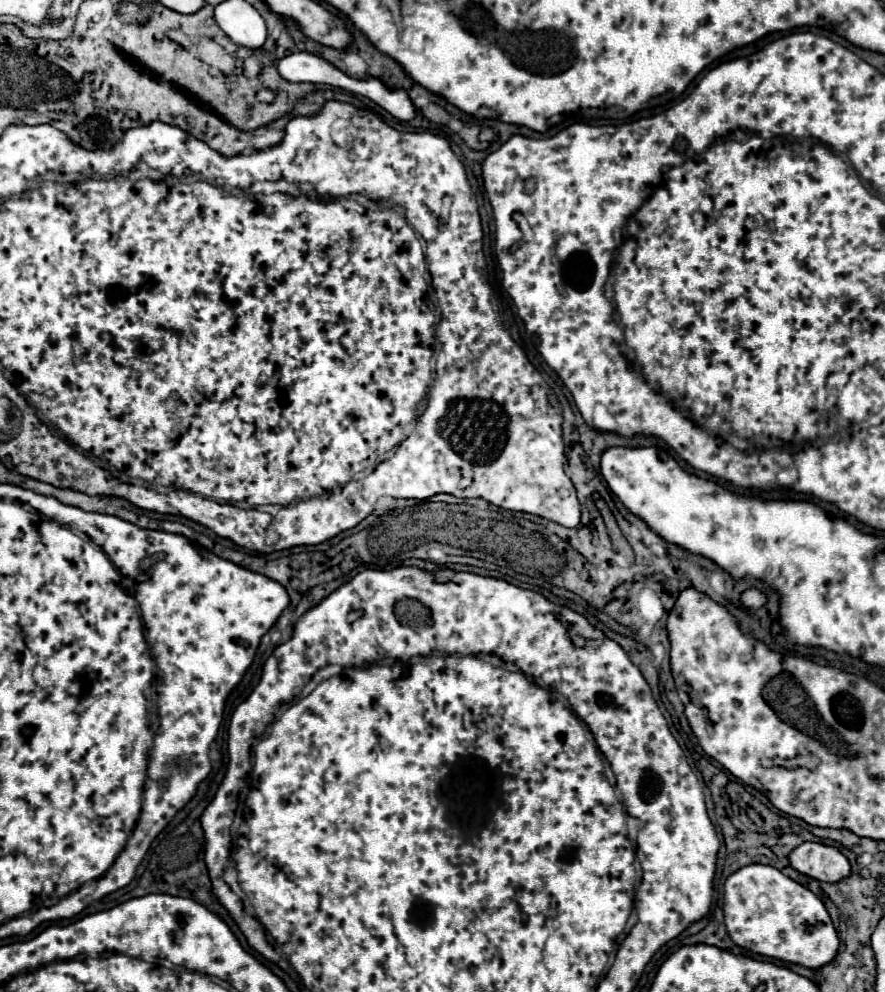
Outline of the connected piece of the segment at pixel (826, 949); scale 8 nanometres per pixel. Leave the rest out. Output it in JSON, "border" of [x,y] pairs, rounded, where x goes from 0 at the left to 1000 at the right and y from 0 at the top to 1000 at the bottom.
{"border":[[[842,872],[819,888],[819,932],[826,949],[855,963],[928,977],[948,957],[948,945],[930,908],[869,872]]]}

